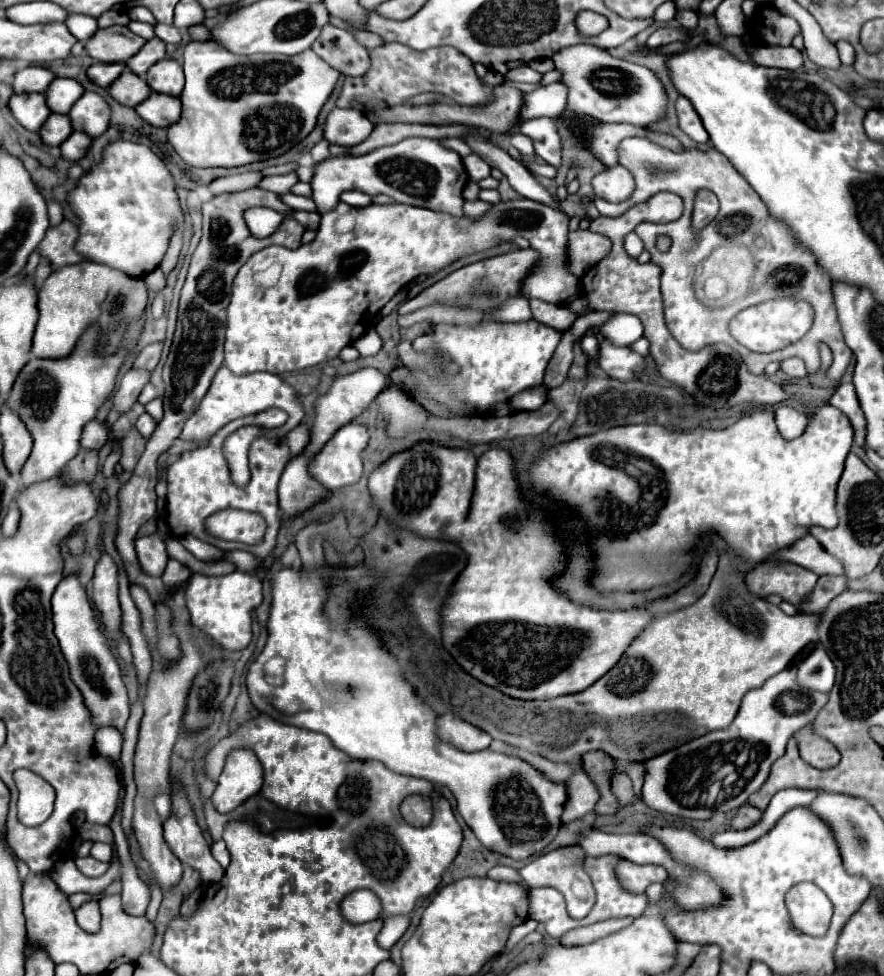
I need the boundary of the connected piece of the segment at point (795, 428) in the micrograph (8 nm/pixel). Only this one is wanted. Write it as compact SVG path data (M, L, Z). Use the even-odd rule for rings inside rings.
M779 405L775 409L775 421L777 421L779 433L785 439L799 437L805 431L805 427L807 427L807 415L805 413L799 413L797 409L787 407L787 405Z

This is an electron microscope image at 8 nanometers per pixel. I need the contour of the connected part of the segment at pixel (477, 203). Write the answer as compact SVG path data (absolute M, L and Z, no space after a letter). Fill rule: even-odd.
M481 199L465 201L465 205L463 205L465 215L469 215L469 217L473 217L473 219L481 217L481 215L483 215L485 211L489 211L489 209L491 209L491 205L489 205L489 203L485 203L485 201L481 201Z

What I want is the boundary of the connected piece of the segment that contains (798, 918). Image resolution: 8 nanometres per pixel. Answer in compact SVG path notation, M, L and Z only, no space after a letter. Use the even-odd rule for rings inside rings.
M799 883L787 893L787 909L797 929L813 937L827 931L833 913L827 895L811 883Z

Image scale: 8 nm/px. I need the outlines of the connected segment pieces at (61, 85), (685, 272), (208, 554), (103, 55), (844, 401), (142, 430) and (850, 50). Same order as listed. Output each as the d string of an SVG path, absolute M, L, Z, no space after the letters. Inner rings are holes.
M63 77L55 79L51 83L51 89L47 89L47 105L51 105L53 113L69 113L69 109L75 105L75 101L83 95L83 85L75 79Z
M629 137L619 147L619 163L633 173L635 191L627 201L621 201L621 203L609 203L605 199L593 199L601 215L619 217L631 205L643 203L659 191L669 191L669 193L675 193L683 199L685 209L683 209L683 215L677 221L671 221L671 223L643 223L643 225L635 227L635 233L645 243L645 249L651 253L651 261L659 263L659 267L663 269L661 293L663 293L663 303L665 303L665 321L667 321L667 327L669 327L671 335L685 349L695 351L695 349L703 349L703 347L715 345L715 343L731 345L733 349L737 349L741 353L741 357L747 363L749 371L755 373L755 375L761 375L769 361L783 361L783 359L789 359L793 355L803 359L803 357L811 355L813 345L825 343L833 351L833 363L827 371L827 377L831 381L841 379L841 375L845 373L845 369L849 365L851 349L845 345L841 325L837 321L837 311L835 311L835 303L833 303L833 297L831 297L831 279L817 265L813 253L807 247L799 245L795 241L795 237L791 237L791 231L785 227L785 223L775 219L767 211L761 197L743 179L743 175L727 161L727 157L719 155L717 149L709 149L709 151L689 149L689 151L673 153L673 151L667 151L667 149L651 143L649 139ZM699 189L709 189L717 195L719 213L705 229L693 233L693 229L691 229L691 211L693 211L693 199L695 199ZM659 235L667 235L671 239L671 247L665 253L661 253L655 245ZM727 243L743 245L743 247L753 249L753 255L757 259L757 273L753 277L753 287L747 293L747 297L743 297L743 299L739 299L739 301L735 301L727 307L707 307L695 297L693 273L695 273L695 267L701 263L701 259L705 259L715 249L715 245L719 247L719 245L727 245ZM781 295L799 297L799 299L805 299L813 305L815 325L811 327L811 331L803 339L799 339L795 345L789 345L781 351L753 353L749 349L743 349L743 345L739 345L729 335L729 329L727 329L729 321L735 317L735 313L751 307L753 303L763 303L763 301L769 301L771 297L781 297Z
M191 534L183 536L179 541L191 554L202 561L217 561L217 559L223 559L223 555L225 555L225 551L221 551L201 539L195 539Z
M113 25L99 29L89 41L85 41L85 51L101 63L125 63L143 45L145 41L141 37L135 37L127 27Z
M843 383L843 385L835 391L835 395L831 397L831 405L837 407L837 409L841 409L841 411L849 417L849 421L851 421L851 425L853 425L853 429L855 429L855 445L863 447L863 445L865 445L867 427L865 427L865 415L863 415L861 407L859 407L857 393L855 393L853 383Z
M143 413L143 415L139 417L139 421L135 423L135 427L137 427L137 431L139 431L139 435L141 435L141 437L149 439L149 437L151 437L151 433L155 431L155 421L153 421L147 413Z
M847 41L836 43L839 58L843 65L853 65L855 62L855 50Z

